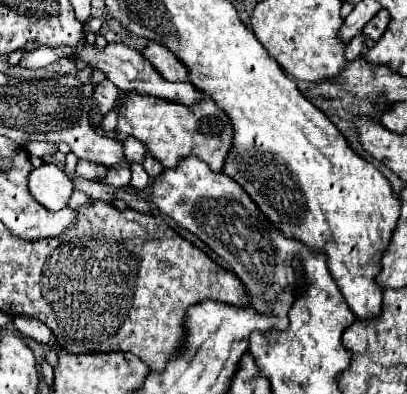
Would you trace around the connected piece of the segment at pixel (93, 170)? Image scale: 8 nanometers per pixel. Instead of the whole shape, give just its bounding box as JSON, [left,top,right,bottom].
[77,160,107,180]

